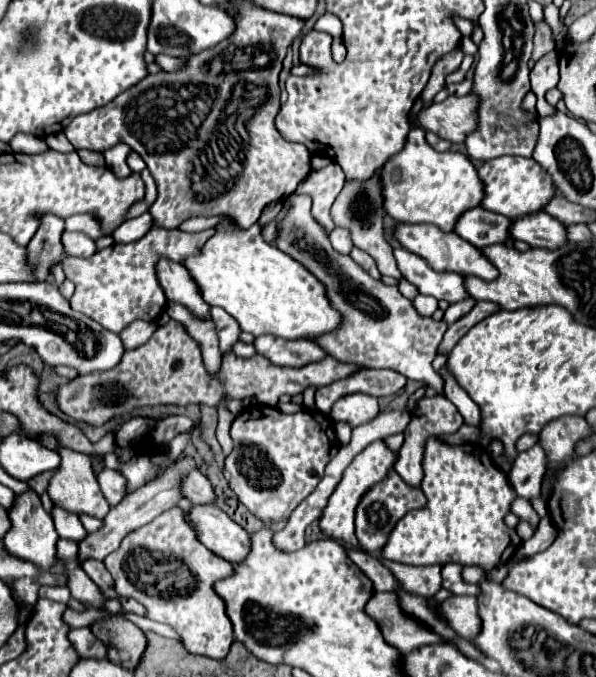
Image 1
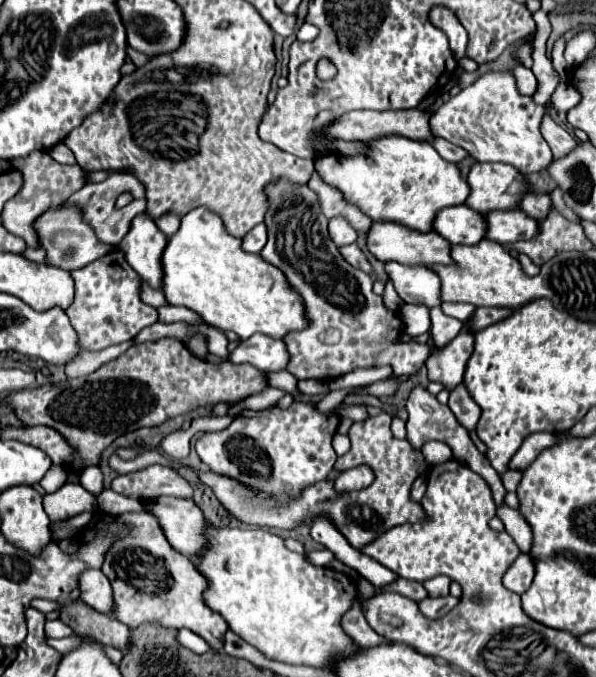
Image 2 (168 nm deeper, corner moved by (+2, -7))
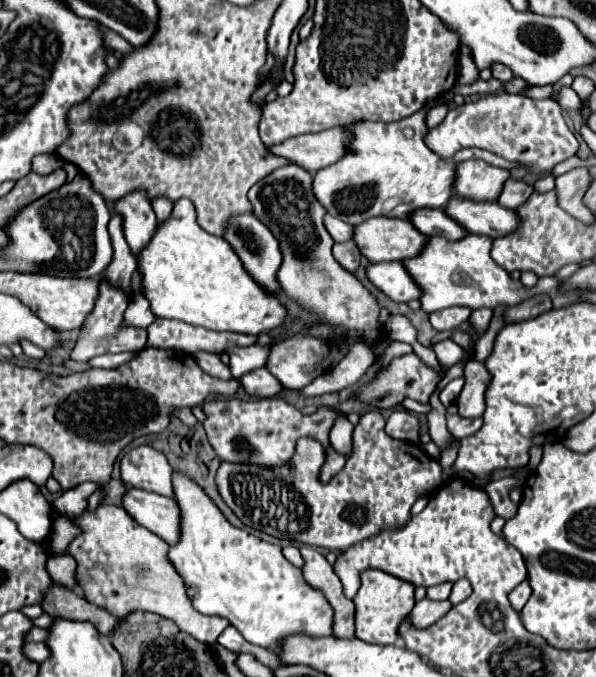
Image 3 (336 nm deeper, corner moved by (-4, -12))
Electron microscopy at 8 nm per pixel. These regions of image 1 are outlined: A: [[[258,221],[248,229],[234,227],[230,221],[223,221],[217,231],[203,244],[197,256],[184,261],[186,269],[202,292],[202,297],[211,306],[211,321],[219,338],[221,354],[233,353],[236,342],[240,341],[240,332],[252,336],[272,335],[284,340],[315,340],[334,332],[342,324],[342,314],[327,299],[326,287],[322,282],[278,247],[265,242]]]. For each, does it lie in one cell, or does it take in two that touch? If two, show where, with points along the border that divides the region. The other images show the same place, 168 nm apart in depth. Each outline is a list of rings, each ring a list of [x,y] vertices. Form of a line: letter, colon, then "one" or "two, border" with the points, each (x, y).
A: two, border (211, 307), (221, 307), (236, 320), (242, 329)

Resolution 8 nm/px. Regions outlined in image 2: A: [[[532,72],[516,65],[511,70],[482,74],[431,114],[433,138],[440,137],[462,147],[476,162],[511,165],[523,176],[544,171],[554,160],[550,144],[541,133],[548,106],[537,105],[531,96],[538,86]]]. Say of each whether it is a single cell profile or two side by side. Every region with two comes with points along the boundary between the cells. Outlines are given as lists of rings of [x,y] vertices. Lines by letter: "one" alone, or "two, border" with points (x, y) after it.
A: two, border (511, 70), (517, 90), (521, 94), (530, 96)

